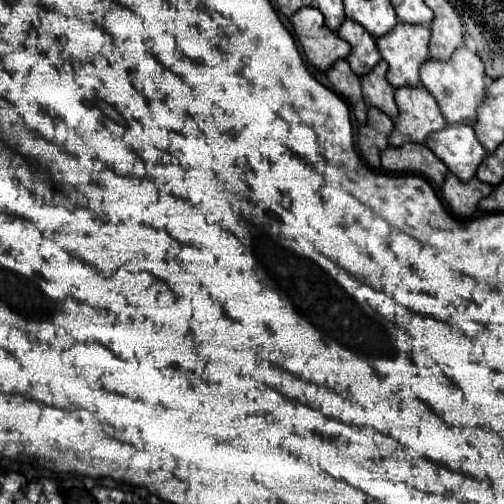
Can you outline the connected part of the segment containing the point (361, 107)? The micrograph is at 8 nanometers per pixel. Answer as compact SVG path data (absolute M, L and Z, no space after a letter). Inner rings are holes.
M345 59L335 61L329 69L327 69L327 79L333 85L335 93L341 95L353 109L357 121L363 125L367 123L367 105L363 103L361 97L361 81L359 77L351 71L349 63Z

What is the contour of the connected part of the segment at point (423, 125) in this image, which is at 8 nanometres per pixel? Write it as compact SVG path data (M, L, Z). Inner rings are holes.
M425 87L395 89L395 101L399 115L389 135L389 145L393 147L403 143L425 143L431 131L441 131L447 125L437 101Z

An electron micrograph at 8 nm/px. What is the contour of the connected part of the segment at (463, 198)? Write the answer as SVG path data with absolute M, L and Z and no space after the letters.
M447 173L447 179L441 187L443 199L457 217L471 217L477 211L479 199L487 197L491 191L493 187L481 183L477 177L469 179L467 183L461 183L461 179L451 173Z

